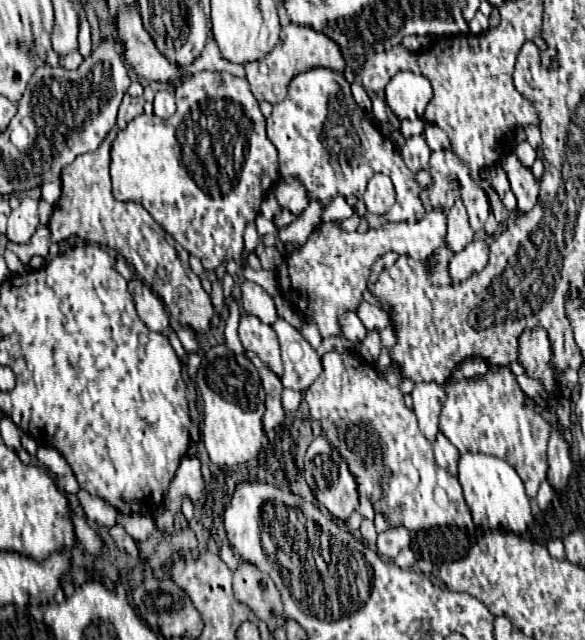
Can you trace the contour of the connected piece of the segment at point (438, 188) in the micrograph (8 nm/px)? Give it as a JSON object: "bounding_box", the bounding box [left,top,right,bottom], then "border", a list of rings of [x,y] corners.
{"bounding_box":[420,150,489,232],"border":[[[440,150],[440,152],[432,152],[432,158],[430,158],[430,174],[432,174],[432,184],[422,190],[420,198],[422,198],[422,204],[426,210],[432,210],[434,206],[444,206],[444,210],[450,210],[450,206],[454,204],[454,198],[460,196],[466,204],[466,210],[468,210],[468,216],[470,216],[470,226],[474,228],[474,232],[478,232],[482,228],[482,224],[486,222],[486,216],[489,212],[489,202],[486,202],[486,194],[482,188],[476,188],[468,168],[448,150]]]}

